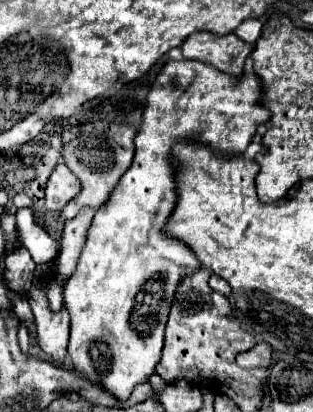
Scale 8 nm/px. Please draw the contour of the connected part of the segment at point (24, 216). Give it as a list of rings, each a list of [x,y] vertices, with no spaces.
[[[29,208],[17,210],[17,230],[19,230],[19,240],[21,244],[29,250],[33,260],[37,264],[43,262],[53,262],[57,258],[57,242],[49,236],[47,230],[35,224],[33,212]]]

